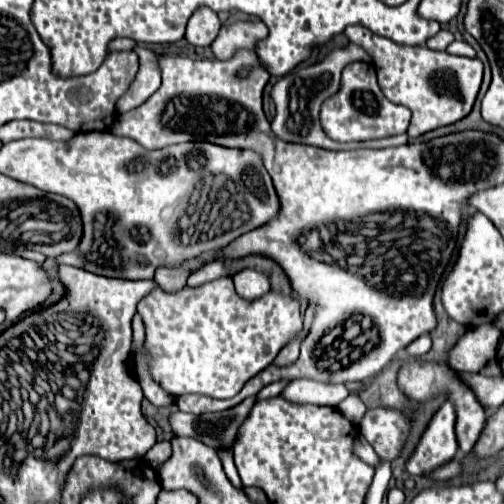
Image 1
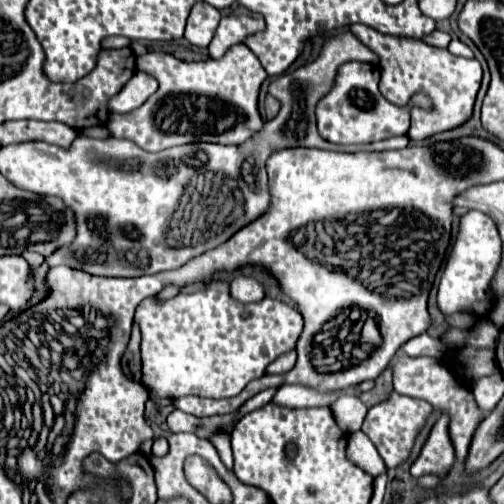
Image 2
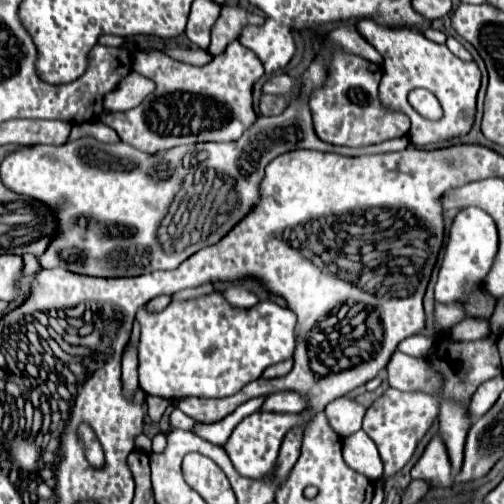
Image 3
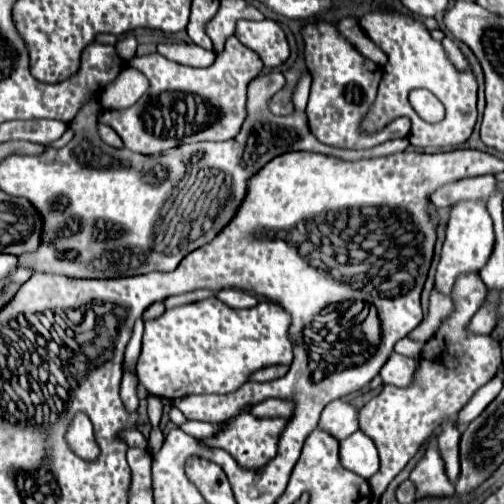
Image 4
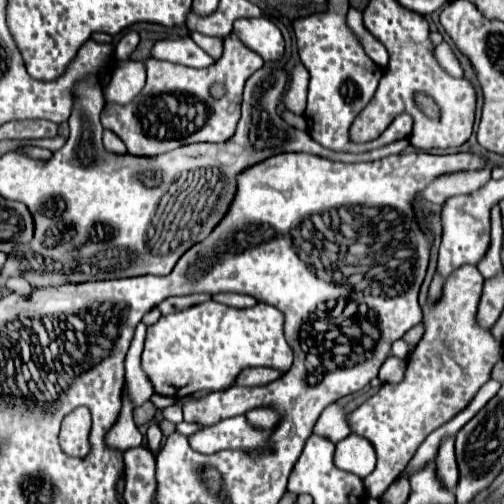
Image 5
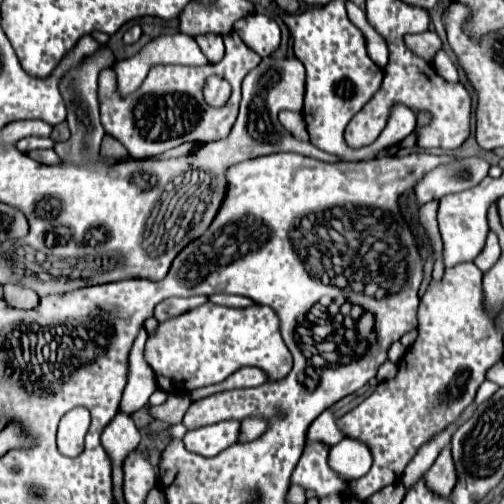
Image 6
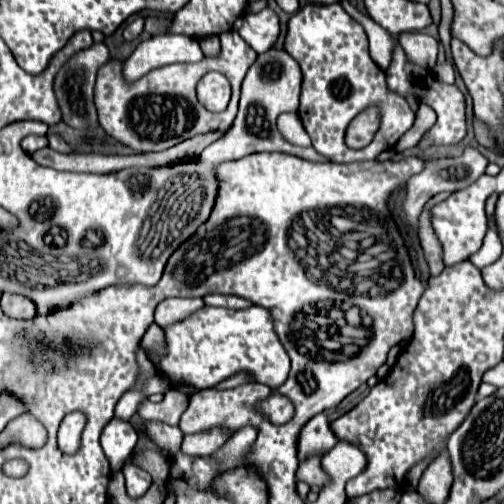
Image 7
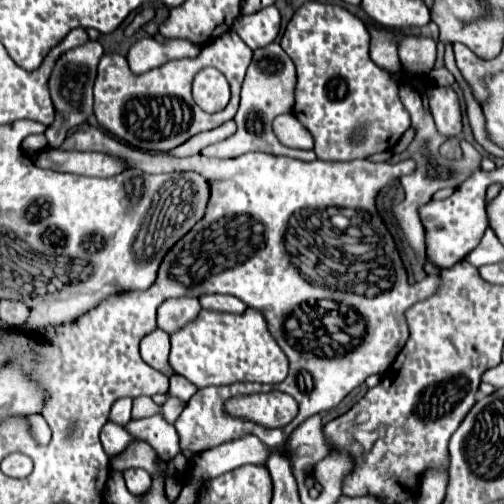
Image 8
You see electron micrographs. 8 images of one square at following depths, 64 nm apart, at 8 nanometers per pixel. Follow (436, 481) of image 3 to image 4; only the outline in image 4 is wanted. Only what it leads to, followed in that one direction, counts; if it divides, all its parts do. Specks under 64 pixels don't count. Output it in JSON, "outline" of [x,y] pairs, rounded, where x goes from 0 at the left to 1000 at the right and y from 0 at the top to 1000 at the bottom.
{"outline":[[[857,881],[845,893],[841,909],[817,933],[813,952],[825,960],[833,988],[837,984],[893,984],[893,980],[901,980],[901,960],[885,944],[881,913],[877,913],[865,881]]]}

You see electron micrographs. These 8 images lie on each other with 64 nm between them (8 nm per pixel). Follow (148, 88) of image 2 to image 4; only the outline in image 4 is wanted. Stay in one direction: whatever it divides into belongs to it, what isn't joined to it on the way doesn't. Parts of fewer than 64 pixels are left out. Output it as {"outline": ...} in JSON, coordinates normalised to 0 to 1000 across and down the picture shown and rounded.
{"outline":[[[250,135],[238,143],[218,175],[206,175],[206,183],[198,187],[198,206],[214,218],[258,214],[278,198],[278,190],[286,190],[294,175],[298,167],[276,139]]]}

